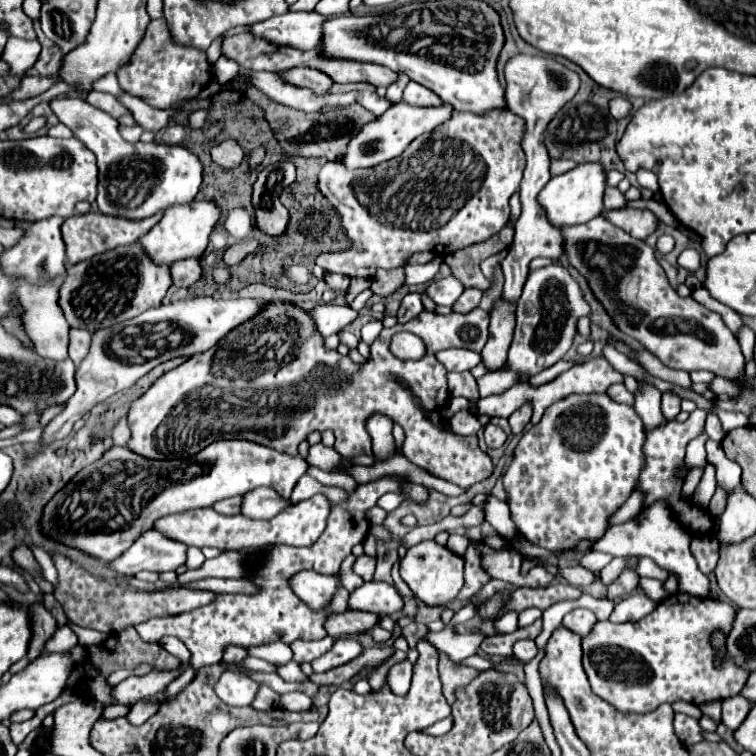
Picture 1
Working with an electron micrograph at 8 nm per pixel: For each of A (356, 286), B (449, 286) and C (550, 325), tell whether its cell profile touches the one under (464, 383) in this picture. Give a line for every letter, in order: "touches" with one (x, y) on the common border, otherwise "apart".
A: apart
B: apart
C: touches (477, 388)

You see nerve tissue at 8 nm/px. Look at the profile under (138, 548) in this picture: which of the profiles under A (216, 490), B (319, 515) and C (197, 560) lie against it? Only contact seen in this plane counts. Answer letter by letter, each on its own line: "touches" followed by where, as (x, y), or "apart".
A: touches (131, 545)
B: touches (169, 537)
C: touches (186, 555)

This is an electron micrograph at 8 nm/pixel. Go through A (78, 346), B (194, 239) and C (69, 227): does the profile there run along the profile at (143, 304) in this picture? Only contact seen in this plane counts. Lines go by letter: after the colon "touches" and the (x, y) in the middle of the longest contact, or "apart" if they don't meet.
A: touches (82, 327)
B: touches (151, 256)
C: touches (103, 251)

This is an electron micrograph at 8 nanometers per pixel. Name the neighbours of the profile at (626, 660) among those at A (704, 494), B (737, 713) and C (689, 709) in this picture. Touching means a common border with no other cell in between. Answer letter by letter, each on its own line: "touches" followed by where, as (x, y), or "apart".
A: apart
B: touches (730, 698)
C: touches (686, 701)

